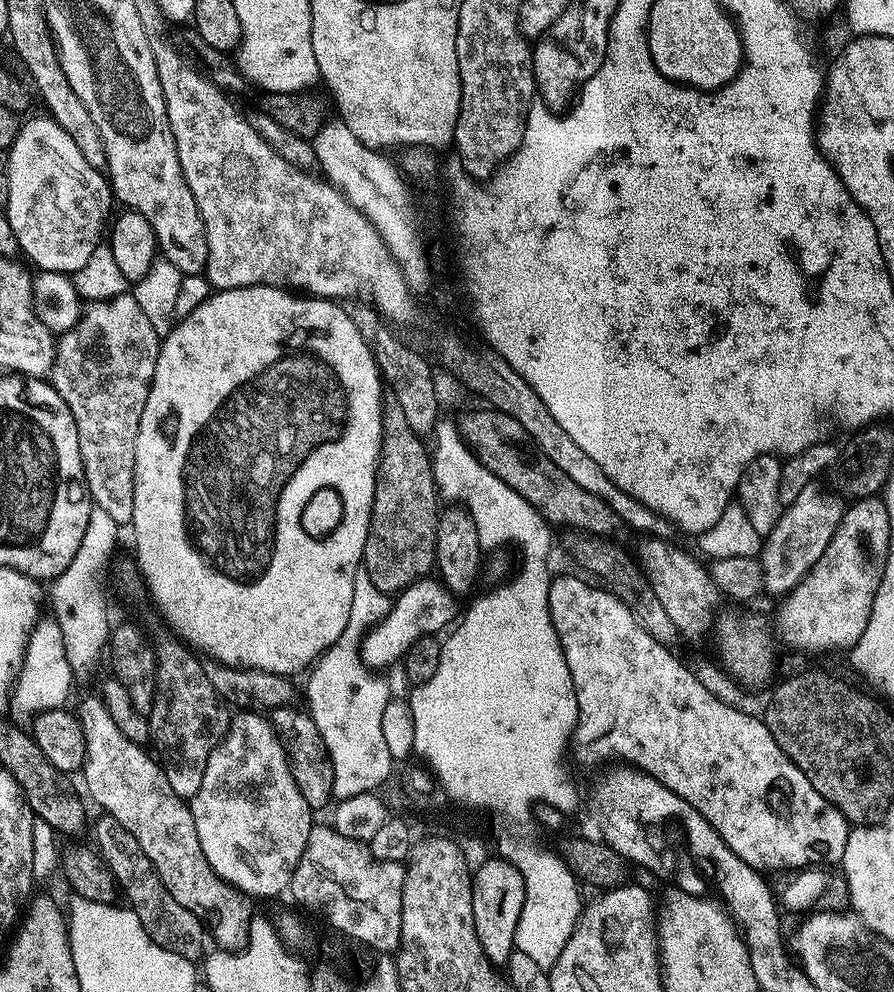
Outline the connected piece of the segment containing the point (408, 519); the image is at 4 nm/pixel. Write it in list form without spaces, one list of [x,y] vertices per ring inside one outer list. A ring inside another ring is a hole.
[[[385,403],[380,460],[376,464],[374,502],[362,570],[378,590],[387,594],[399,594],[415,580],[425,579],[436,562],[436,527],[441,513],[436,512],[438,493],[430,448],[420,440],[423,440],[421,433],[406,422],[402,406]]]

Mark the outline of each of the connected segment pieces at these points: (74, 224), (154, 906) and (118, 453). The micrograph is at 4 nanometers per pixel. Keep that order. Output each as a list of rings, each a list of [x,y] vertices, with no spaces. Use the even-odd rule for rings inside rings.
[[[42,115],[38,118],[26,120],[16,135],[15,141],[8,149],[8,172],[7,172],[7,186],[8,186],[8,199],[6,201],[6,215],[10,224],[10,230],[16,239],[17,249],[21,253],[25,252],[30,259],[37,265],[37,269],[45,272],[62,272],[65,274],[74,274],[78,270],[82,270],[82,266],[86,266],[86,262],[90,262],[90,258],[96,255],[98,245],[96,243],[100,240],[106,232],[106,224],[104,228],[104,219],[108,216],[108,211],[111,210],[112,204],[114,205],[114,197],[112,193],[112,186],[108,178],[95,166],[90,164],[86,158],[83,157],[82,152],[75,145],[74,140],[60,126],[52,117]]]
[[[104,814],[99,818],[101,820],[96,824],[95,851],[100,853],[104,864],[112,871],[112,877],[116,879],[123,899],[125,896],[128,899],[125,901],[138,914],[146,934],[150,934],[150,938],[154,942],[158,942],[158,946],[162,946],[174,954],[182,954],[182,958],[187,960],[199,961],[205,955],[205,925],[194,914],[190,914],[190,910],[186,910],[186,906],[178,906],[178,902],[174,902],[174,898],[166,890],[166,886],[162,886],[162,878],[158,878],[150,858],[146,858],[146,854],[142,854],[142,846],[138,846],[134,834],[130,834],[130,830],[126,830],[126,826],[119,824],[112,816]]]
[[[132,294],[113,296],[110,300],[91,301],[81,311],[80,321],[70,331],[63,333],[56,342],[56,362],[52,365],[50,383],[52,387],[58,390],[58,394],[66,402],[66,406],[70,406],[70,414],[74,414],[74,422],[78,426],[78,446],[82,454],[84,480],[88,484],[88,494],[91,496],[95,507],[106,510],[106,514],[110,514],[110,518],[114,518],[114,522],[121,526],[131,525],[134,518],[134,454],[136,453],[136,439],[138,438],[138,430],[140,429],[142,410],[146,406],[148,388],[154,378],[154,366],[160,353],[160,346],[161,341],[158,339],[156,331],[150,326],[146,316],[142,314],[136,302],[135,295]]]

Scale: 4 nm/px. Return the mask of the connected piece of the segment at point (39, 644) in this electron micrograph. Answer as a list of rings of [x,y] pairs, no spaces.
[[[54,618],[44,619],[37,619],[28,633],[27,644],[23,648],[23,663],[10,692],[10,716],[16,722],[29,721],[32,716],[39,712],[45,712],[51,708],[63,708],[69,703],[67,701],[68,691],[72,688],[74,673],[70,662],[66,658],[66,646],[62,646],[62,630]]]

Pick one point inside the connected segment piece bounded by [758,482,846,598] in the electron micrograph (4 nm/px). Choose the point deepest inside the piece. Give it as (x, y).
(805, 527)

